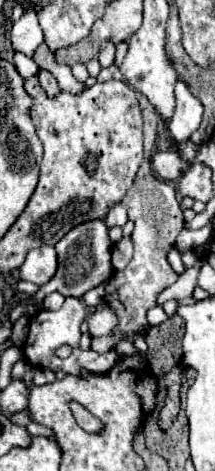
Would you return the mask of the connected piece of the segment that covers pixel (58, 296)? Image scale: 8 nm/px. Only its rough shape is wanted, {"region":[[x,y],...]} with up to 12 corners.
{"region":[[50,293],[42,309],[56,311],[64,303],[62,293]]}

